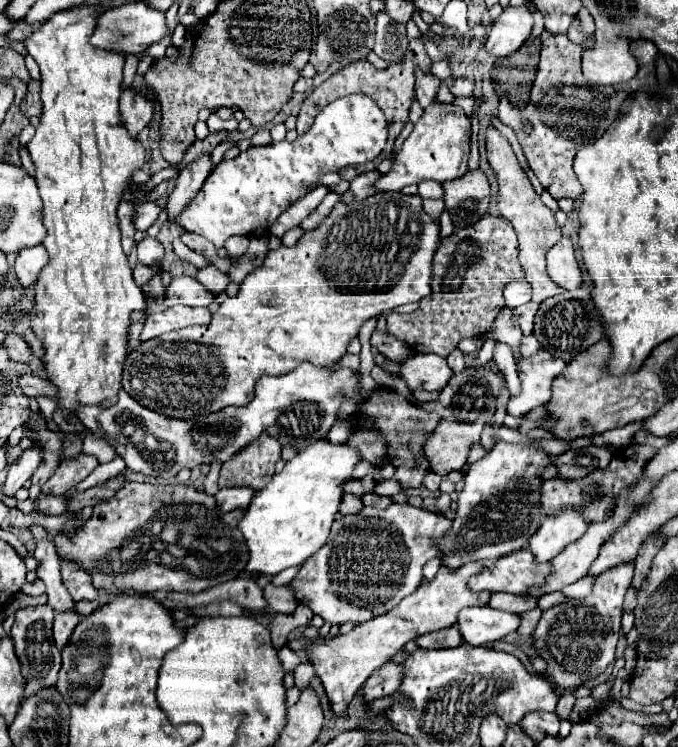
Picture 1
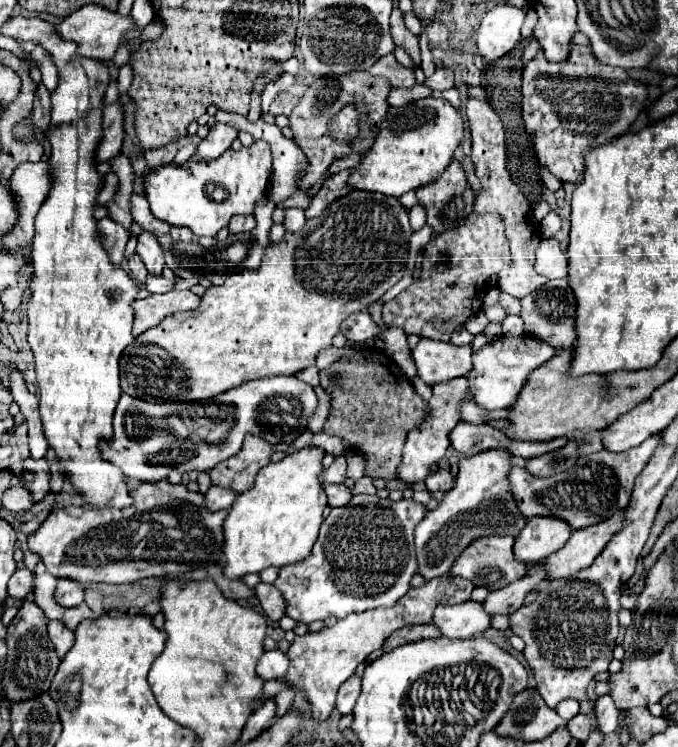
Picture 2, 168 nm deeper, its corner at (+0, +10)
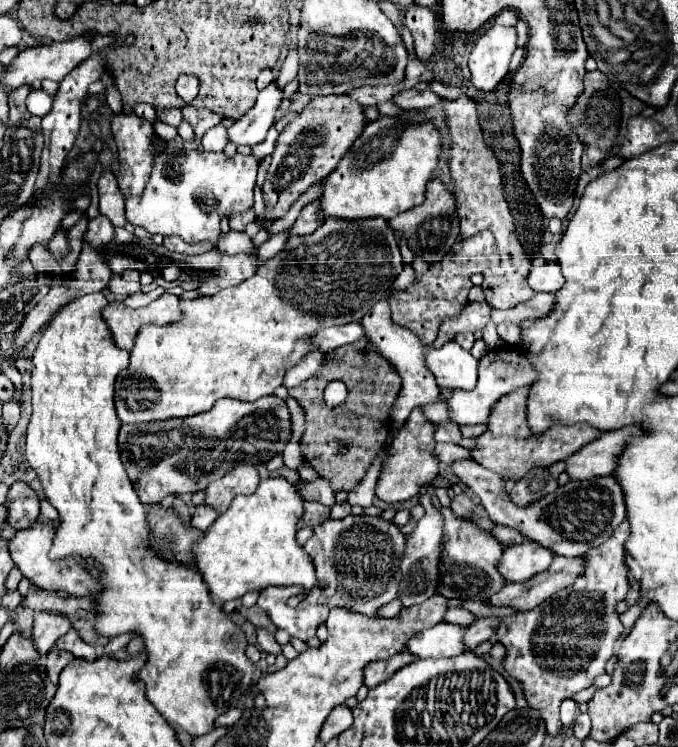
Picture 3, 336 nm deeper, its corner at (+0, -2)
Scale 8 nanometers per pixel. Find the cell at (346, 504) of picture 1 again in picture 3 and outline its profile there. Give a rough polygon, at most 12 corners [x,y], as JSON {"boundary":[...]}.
{"boundary":[[304,502],[298,528],[314,528],[328,518],[328,508]]}

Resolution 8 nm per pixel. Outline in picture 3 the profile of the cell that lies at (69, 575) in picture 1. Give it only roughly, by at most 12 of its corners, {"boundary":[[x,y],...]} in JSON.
{"boundary":[[52,612],[34,616],[32,640],[38,654],[48,654],[70,630],[68,620]]}

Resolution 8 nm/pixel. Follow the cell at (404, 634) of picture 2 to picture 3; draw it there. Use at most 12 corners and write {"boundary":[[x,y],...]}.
{"boundary":[[400,652],[384,662],[364,666],[364,684],[372,690],[398,668],[414,660]]}

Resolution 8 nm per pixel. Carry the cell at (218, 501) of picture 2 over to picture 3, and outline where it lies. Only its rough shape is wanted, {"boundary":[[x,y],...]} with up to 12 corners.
{"boundary":[[206,504],[194,510],[190,524],[204,532],[216,518]]}

